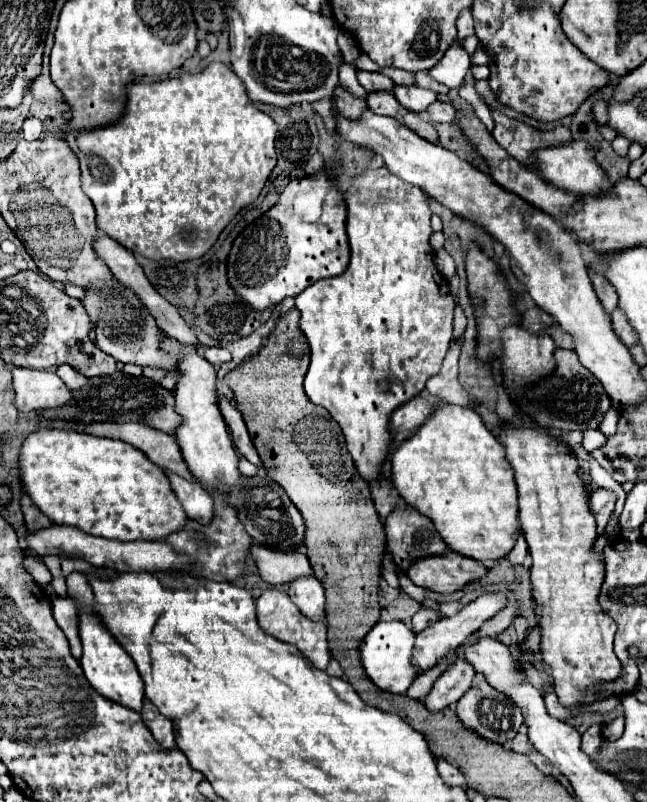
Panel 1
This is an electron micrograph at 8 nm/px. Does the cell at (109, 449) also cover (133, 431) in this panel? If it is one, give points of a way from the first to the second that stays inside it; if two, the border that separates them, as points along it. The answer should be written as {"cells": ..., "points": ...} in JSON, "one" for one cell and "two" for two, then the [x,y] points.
{"cells":"two","points":[[69,429],[91,434],[92,436],[127,442],[140,450],[140,452],[143,452],[156,466],[165,471]]}

